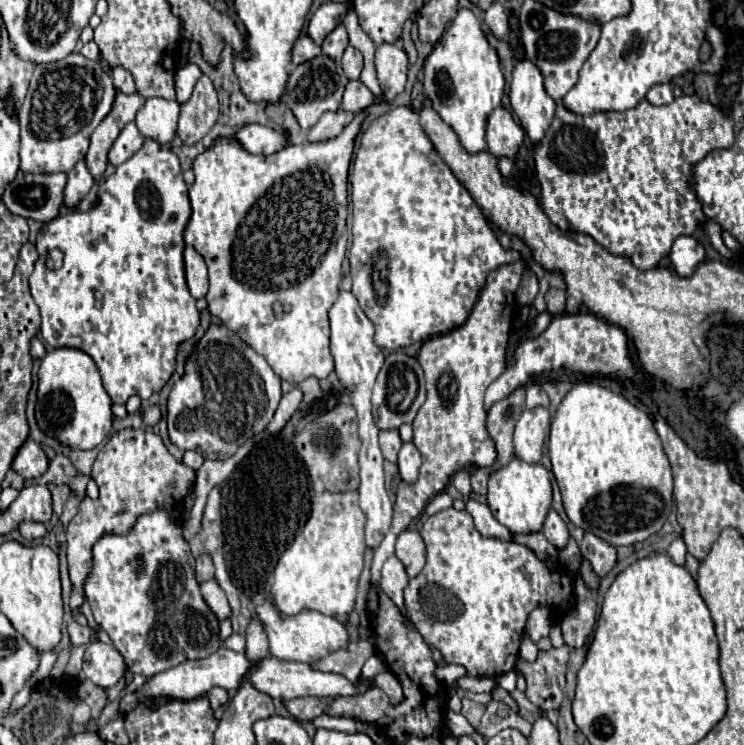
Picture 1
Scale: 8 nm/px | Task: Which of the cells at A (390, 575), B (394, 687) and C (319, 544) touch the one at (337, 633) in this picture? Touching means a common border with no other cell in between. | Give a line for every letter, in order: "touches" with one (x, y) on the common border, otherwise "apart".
A: apart
B: apart
C: touches (300, 612)

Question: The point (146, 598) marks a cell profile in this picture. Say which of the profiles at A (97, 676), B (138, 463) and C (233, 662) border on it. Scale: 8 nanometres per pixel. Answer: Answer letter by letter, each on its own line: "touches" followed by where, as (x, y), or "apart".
A: touches (121, 655)
B: touches (124, 534)
C: touches (187, 659)

